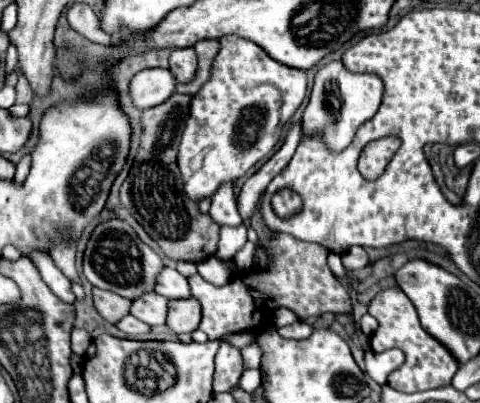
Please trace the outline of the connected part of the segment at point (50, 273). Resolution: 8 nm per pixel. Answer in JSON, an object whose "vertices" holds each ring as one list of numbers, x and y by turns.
{"vertices":[[38,252,38,254,34,254,30,260,36,264,36,268,40,270,44,282,50,286,50,290,52,290,60,300,63,302,76,301,76,296,74,296,74,292,72,292,72,284,66,280,66,276,62,276,62,274,58,272,58,268,54,268,50,256]]}

